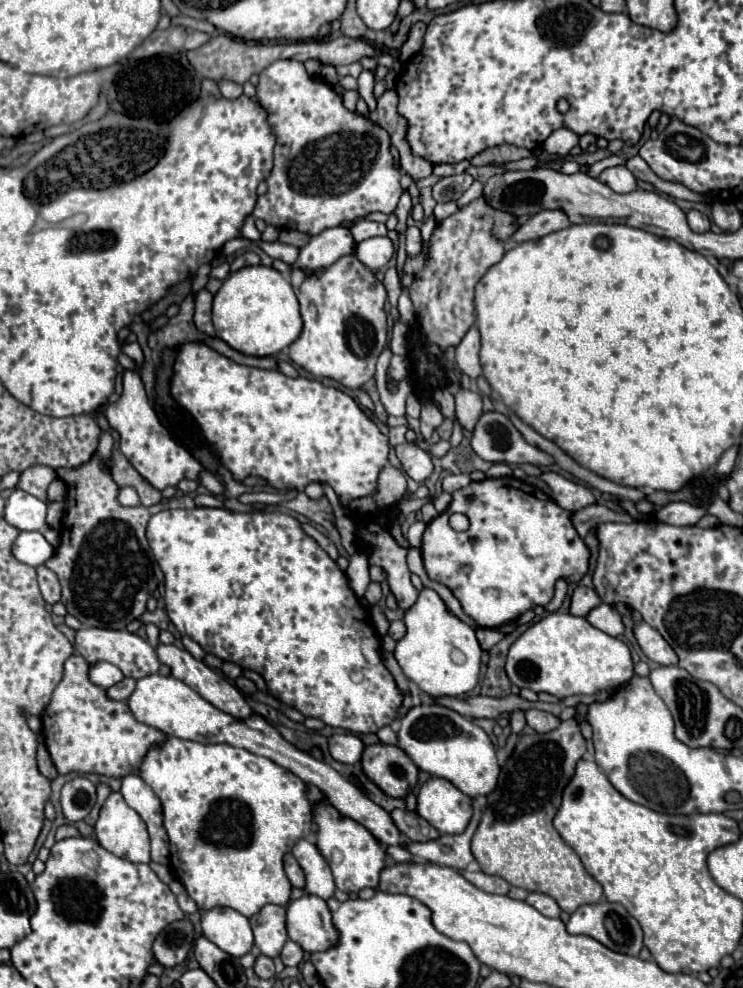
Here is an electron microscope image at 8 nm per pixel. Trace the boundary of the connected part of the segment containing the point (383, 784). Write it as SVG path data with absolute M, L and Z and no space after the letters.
M367 746L361 766L365 776L391 798L405 798L407 792L417 784L419 768L399 746Z

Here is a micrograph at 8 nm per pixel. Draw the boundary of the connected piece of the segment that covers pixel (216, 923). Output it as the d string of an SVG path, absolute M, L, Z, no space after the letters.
M213 908L201 914L203 934L231 956L243 956L253 950L253 932L249 920L233 908Z

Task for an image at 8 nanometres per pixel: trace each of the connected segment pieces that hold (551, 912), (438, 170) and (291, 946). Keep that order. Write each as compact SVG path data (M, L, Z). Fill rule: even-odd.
M531 892L531 894L527 896L527 902L529 902L533 908L537 908L543 916L549 916L549 918L559 918L559 914L561 914L559 904L557 904L551 896L547 896L547 894L541 894L541 892Z
M461 162L461 164L439 164L439 166L433 166L433 174L463 174L465 170L469 168L469 162Z
M287 940L283 950L281 950L281 960L285 966L299 966L305 958L305 952L301 950L299 944L295 944L293 940Z

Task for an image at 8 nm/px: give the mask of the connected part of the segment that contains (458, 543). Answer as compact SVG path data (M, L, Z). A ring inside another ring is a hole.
M515 476L485 478L481 482L471 482L469 486L455 490L451 498L453 500L449 508L427 524L421 554L427 576L449 586L461 602L465 614L475 620L479 628L499 628L503 624L511 624L523 612L551 602L557 580L563 578L565 582L573 584L587 574L591 552L587 544L579 538L571 522L571 512L563 510L545 492L533 488L531 484L517 480ZM469 494L475 496L473 502L467 502L465 496ZM453 512L461 512L469 518L471 526L467 532L455 532L449 526L447 518Z

